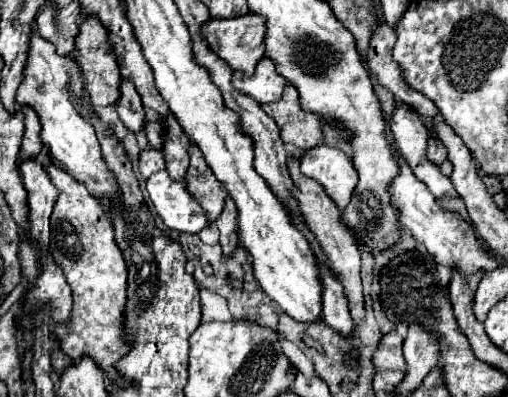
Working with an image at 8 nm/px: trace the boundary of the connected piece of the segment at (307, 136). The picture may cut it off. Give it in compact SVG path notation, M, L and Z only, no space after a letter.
M287 84L281 100L265 104L263 110L277 122L283 144L301 150L309 150L321 144L321 116L301 108L295 86Z

